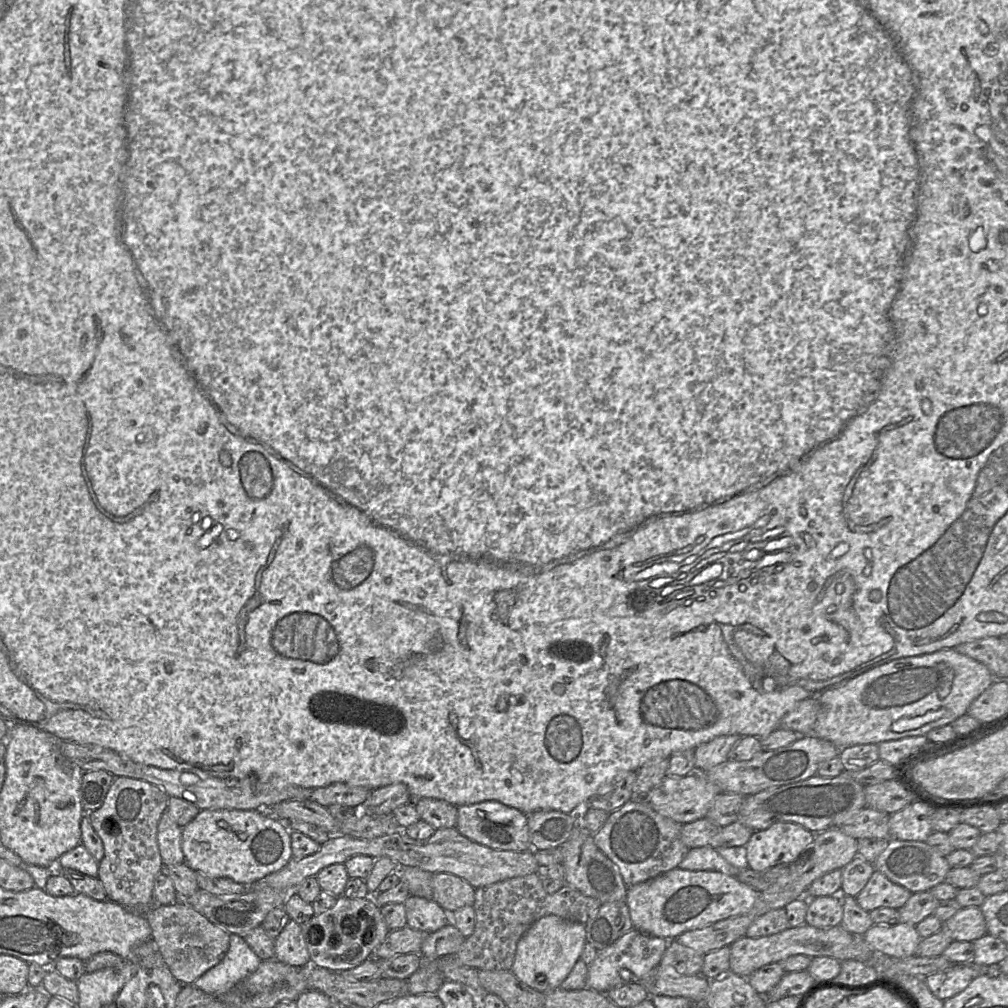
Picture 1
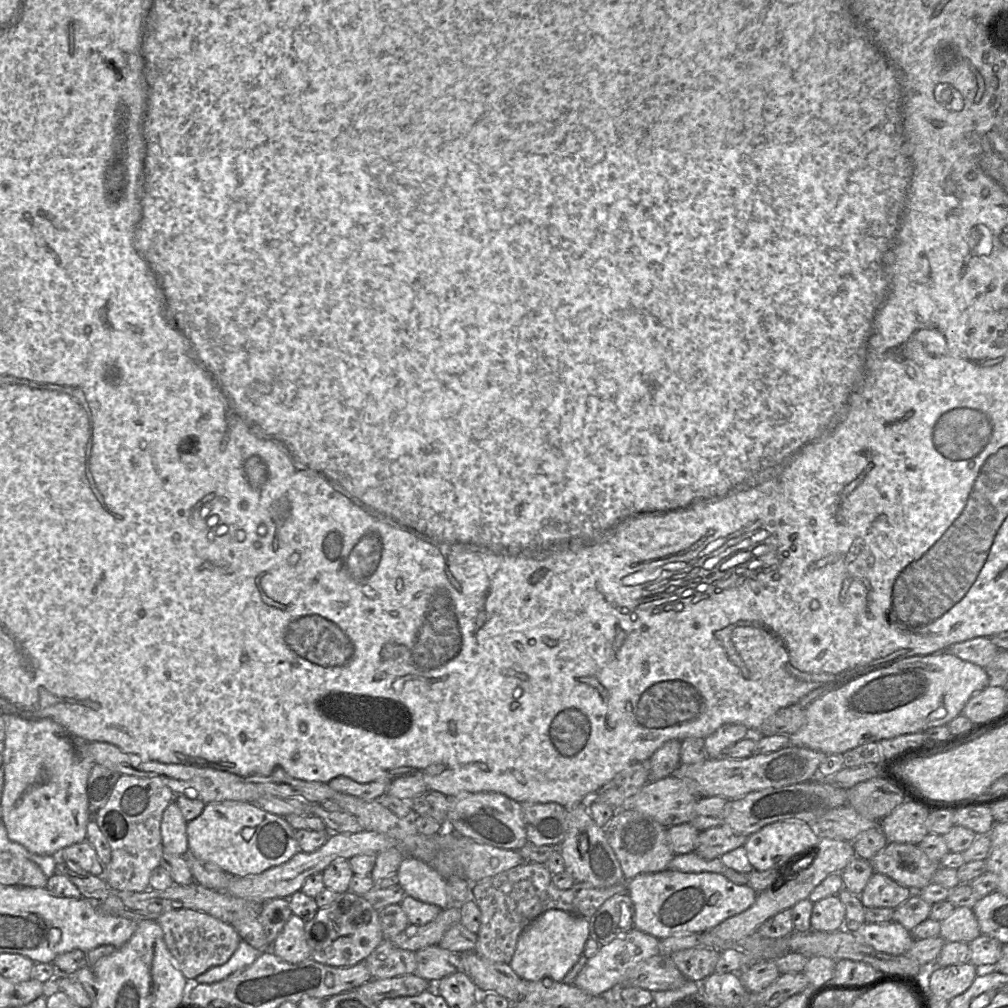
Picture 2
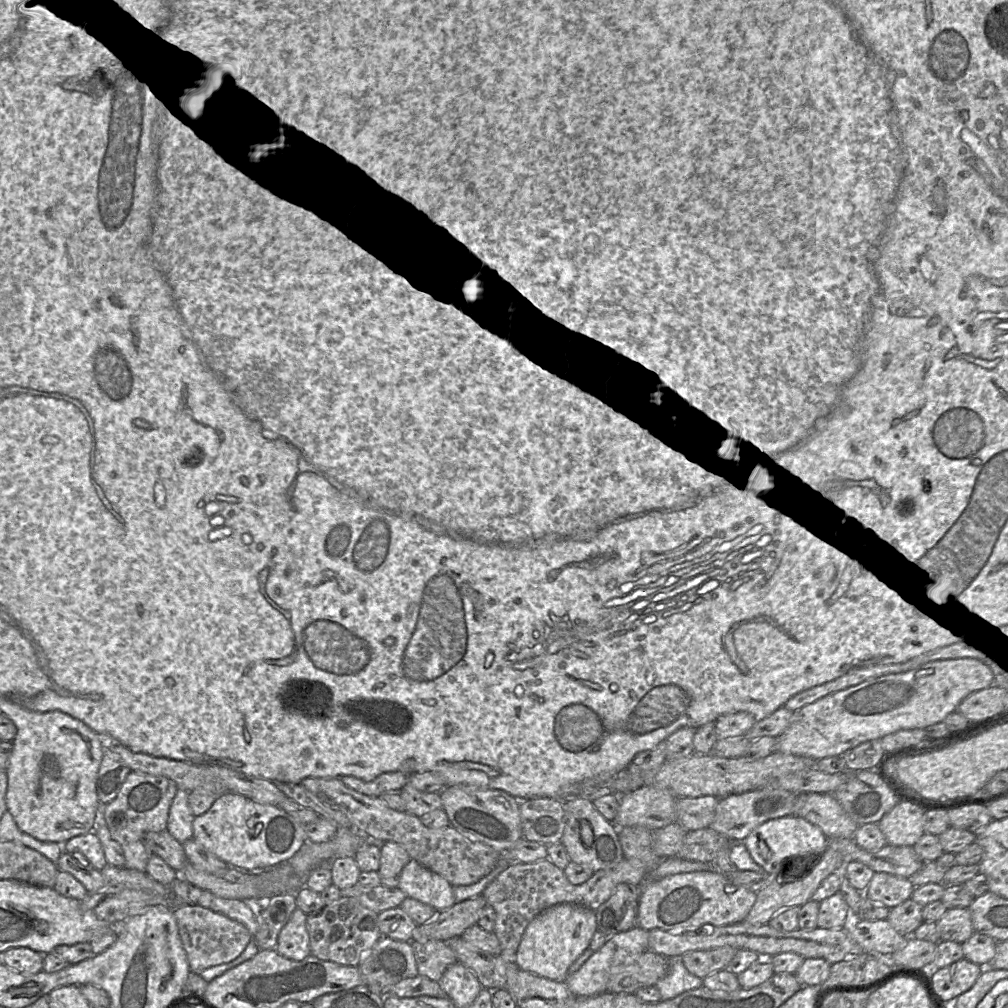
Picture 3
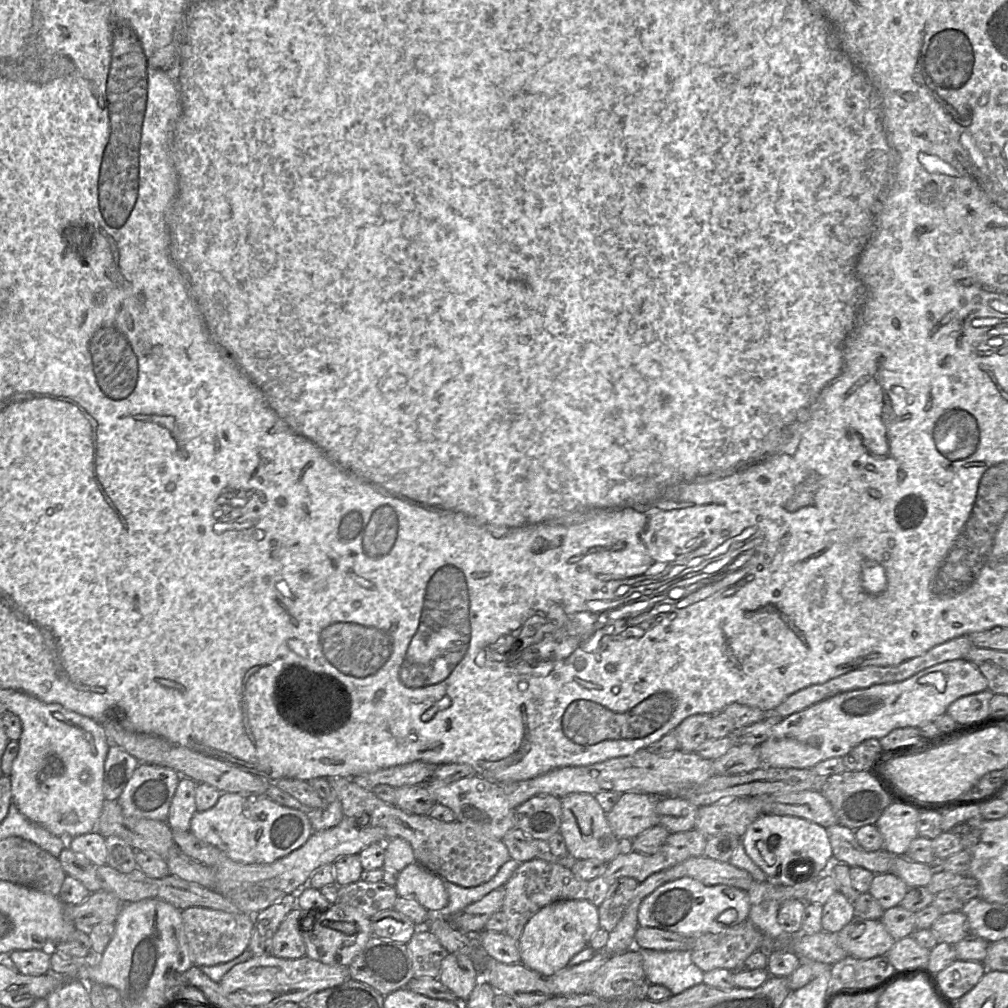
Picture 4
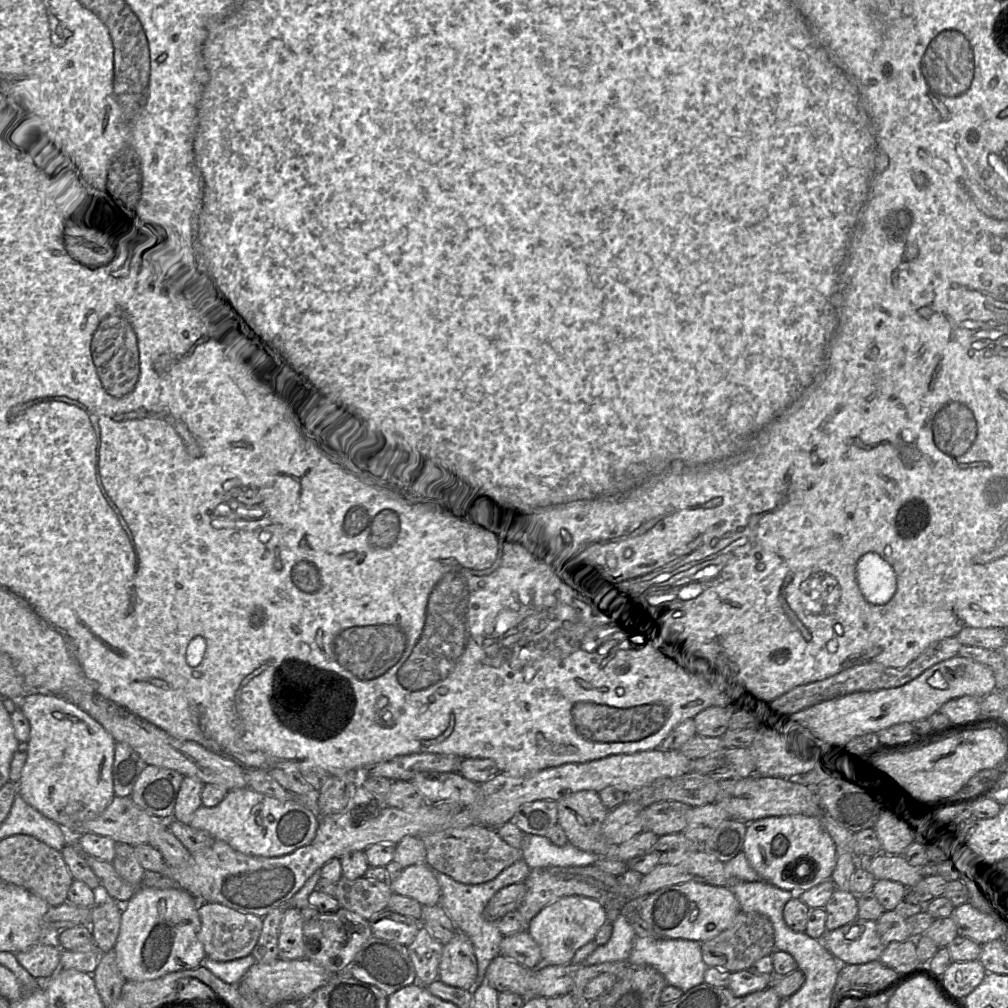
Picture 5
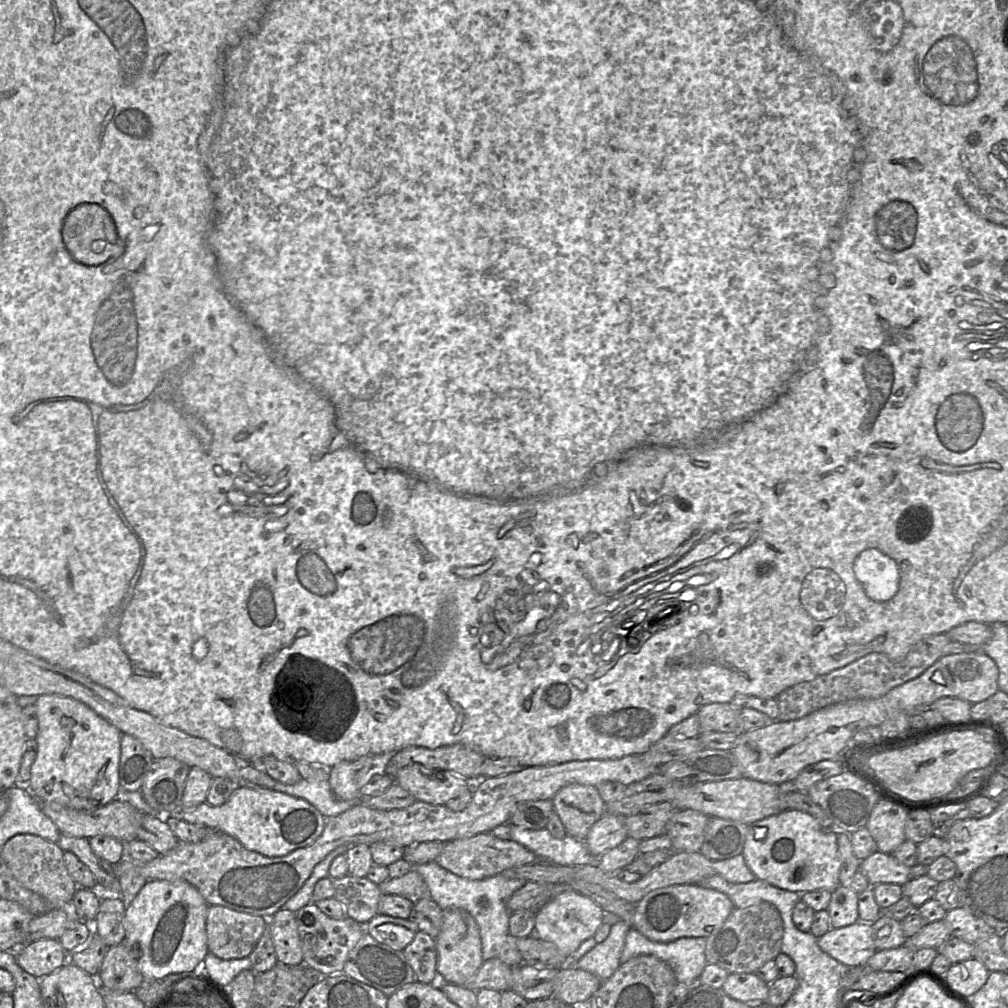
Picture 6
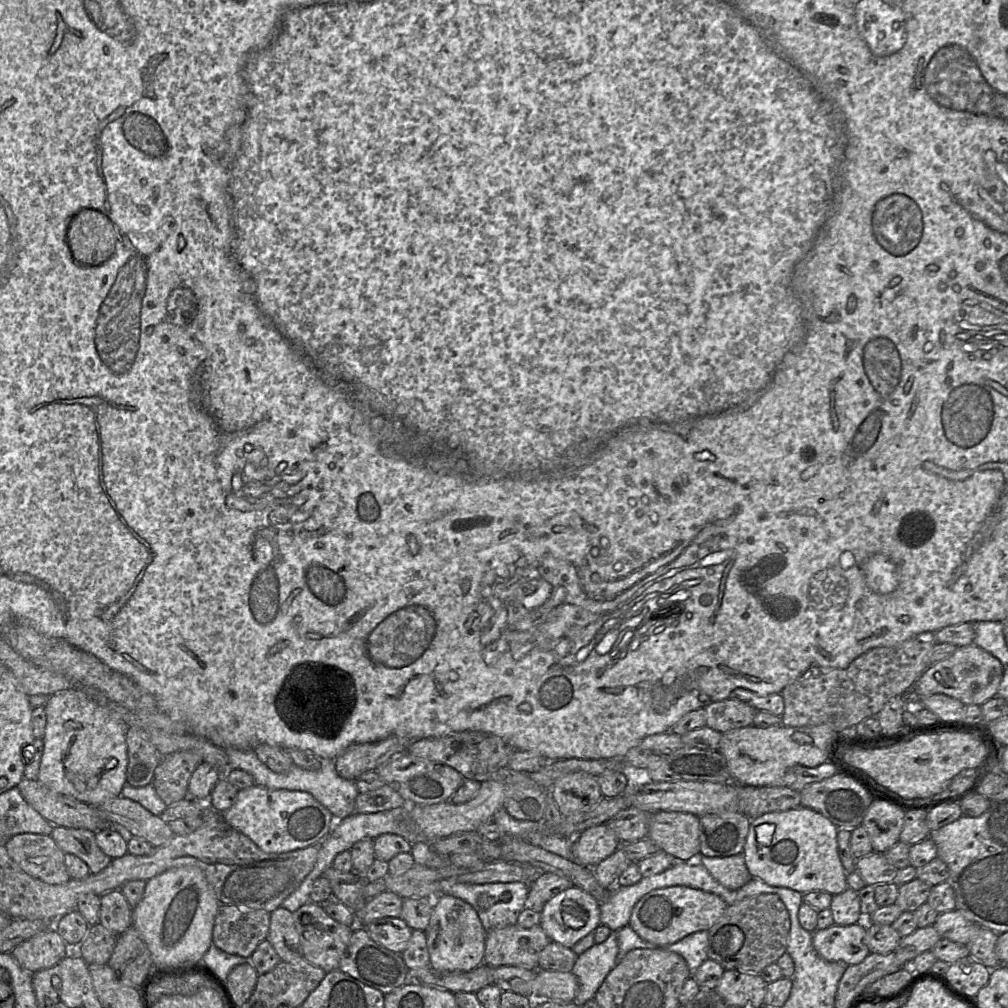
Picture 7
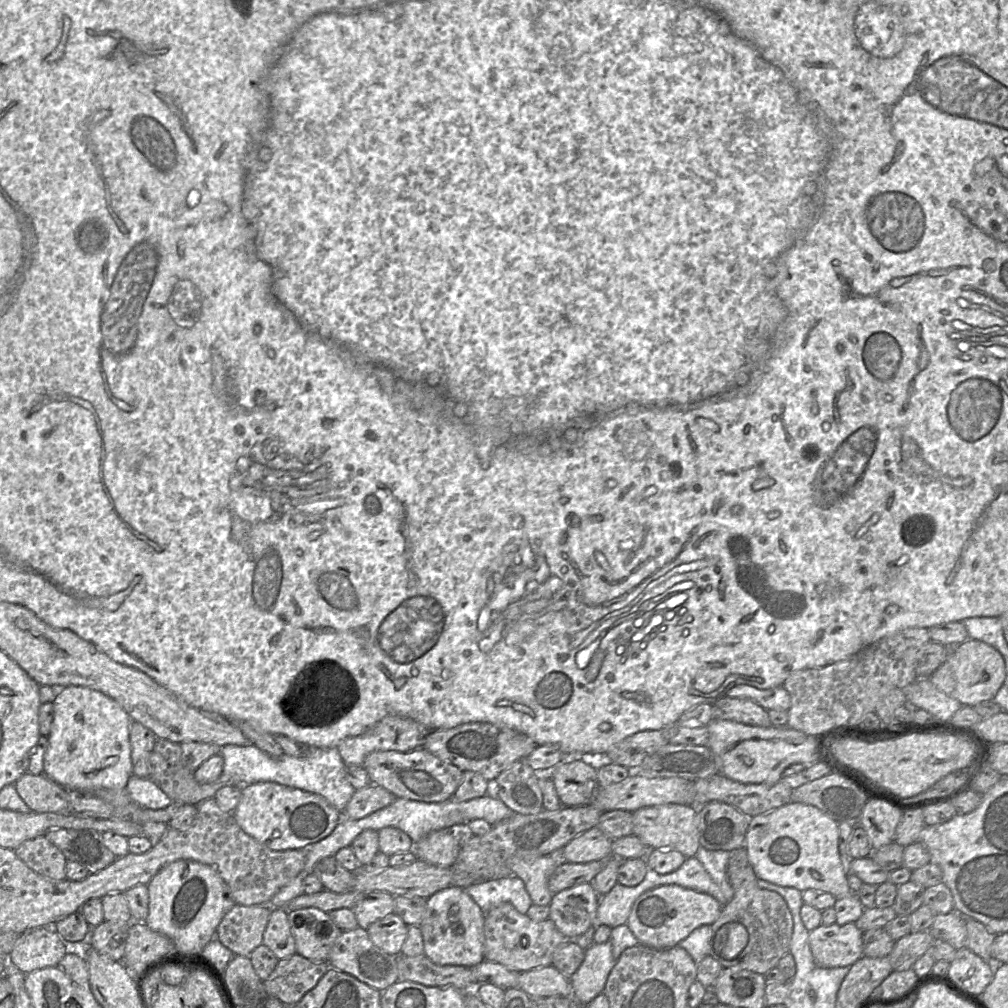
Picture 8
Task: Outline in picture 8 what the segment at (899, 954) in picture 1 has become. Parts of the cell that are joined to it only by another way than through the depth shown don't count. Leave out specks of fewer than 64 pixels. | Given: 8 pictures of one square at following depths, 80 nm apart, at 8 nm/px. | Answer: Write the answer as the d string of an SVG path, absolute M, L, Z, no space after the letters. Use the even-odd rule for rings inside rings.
M855 923L820 925L809 933L809 946L817 966L850 967L863 956L863 933Z

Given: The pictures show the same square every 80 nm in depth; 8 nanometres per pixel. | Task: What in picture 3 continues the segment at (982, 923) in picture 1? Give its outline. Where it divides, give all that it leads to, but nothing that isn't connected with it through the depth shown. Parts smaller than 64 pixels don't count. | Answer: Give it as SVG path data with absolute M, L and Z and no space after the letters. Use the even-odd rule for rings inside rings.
M950 908L936 922L940 940L962 944L975 932L968 908Z

